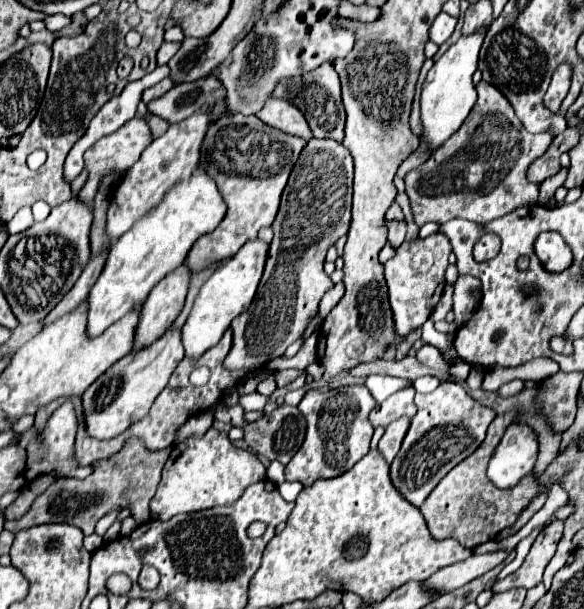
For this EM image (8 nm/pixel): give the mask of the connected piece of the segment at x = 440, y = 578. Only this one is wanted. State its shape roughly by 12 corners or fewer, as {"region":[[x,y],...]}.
{"region":[[510,552],[474,554],[450,564],[426,586],[452,592],[502,564]]}

